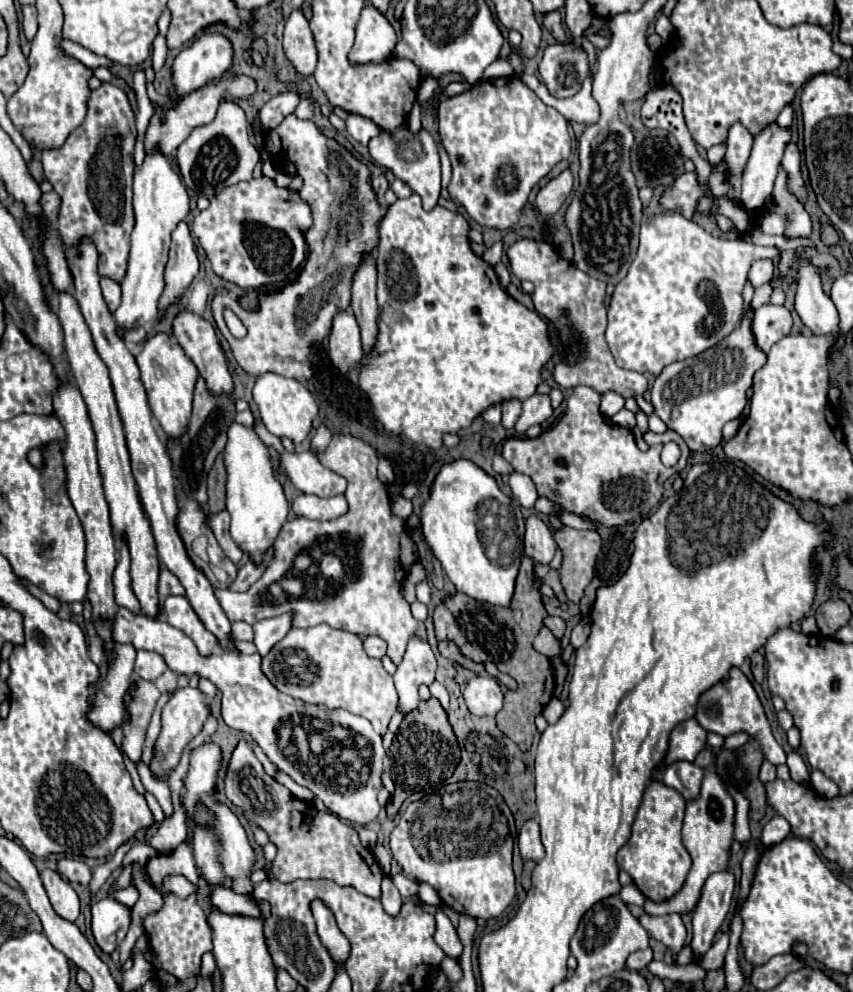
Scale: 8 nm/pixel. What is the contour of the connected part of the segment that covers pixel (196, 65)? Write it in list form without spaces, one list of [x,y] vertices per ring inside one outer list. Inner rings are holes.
[[[204,34],[200,40],[192,42],[188,48],[184,48],[176,60],[174,60],[174,88],[176,94],[182,96],[186,92],[192,92],[200,86],[204,86],[210,78],[222,76],[232,64],[232,44],[222,36],[222,34]]]

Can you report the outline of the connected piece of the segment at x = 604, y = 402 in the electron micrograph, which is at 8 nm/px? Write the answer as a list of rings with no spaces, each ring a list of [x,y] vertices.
[[[606,392],[602,394],[602,400],[600,400],[600,412],[606,414],[606,416],[614,416],[618,410],[624,408],[624,398],[616,392]]]

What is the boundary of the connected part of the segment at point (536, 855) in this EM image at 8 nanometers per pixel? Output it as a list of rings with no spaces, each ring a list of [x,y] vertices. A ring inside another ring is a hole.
[[[528,820],[518,836],[520,854],[524,860],[540,860],[544,856],[544,846],[540,842],[540,826],[536,820]]]

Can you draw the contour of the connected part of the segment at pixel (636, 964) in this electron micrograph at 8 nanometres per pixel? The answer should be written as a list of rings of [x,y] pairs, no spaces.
[[[650,948],[632,952],[632,954],[628,956],[628,960],[626,960],[626,968],[628,968],[628,970],[644,970],[650,960],[652,960],[652,950],[650,950]]]

